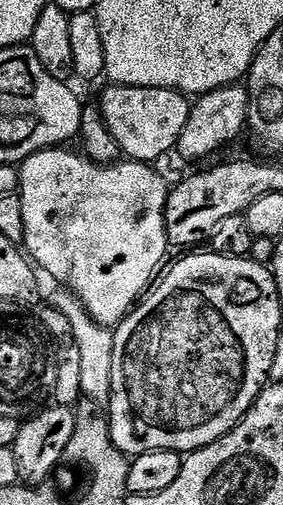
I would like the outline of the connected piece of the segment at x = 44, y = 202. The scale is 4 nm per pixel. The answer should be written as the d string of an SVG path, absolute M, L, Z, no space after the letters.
M50 147L47 151L39 151L38 153L34 153L29 157L29 159L24 160L23 163L19 164L18 170L20 173L20 185L18 188L18 194L20 200L22 201L22 221L26 221L26 233L24 234L23 246L26 248L27 254L30 256L31 262L35 264L37 268L41 272L45 271L46 274L49 275L52 279L57 279L59 286L61 288L67 288L72 291L74 294L78 296L82 300L85 305L85 308L88 310L89 314L93 316L102 326L108 328L115 328L120 322L125 319L132 310L133 307L136 306L137 303L140 302L142 296L153 286L154 278L152 279L152 274L155 273L156 270L160 267L160 262L164 259L164 254L167 251L170 251L170 244L168 241L168 230L166 229L166 221L164 220L164 210L166 209L166 201L168 200L168 193L170 190L170 183L167 183L166 180L163 179L162 176L159 175L155 170L157 169L155 166L146 164L146 163L137 163L135 161L117 161L111 165L101 165L93 161L93 159L89 159L87 155L81 153L79 150L76 151L68 151L72 149L65 149L64 147Z

